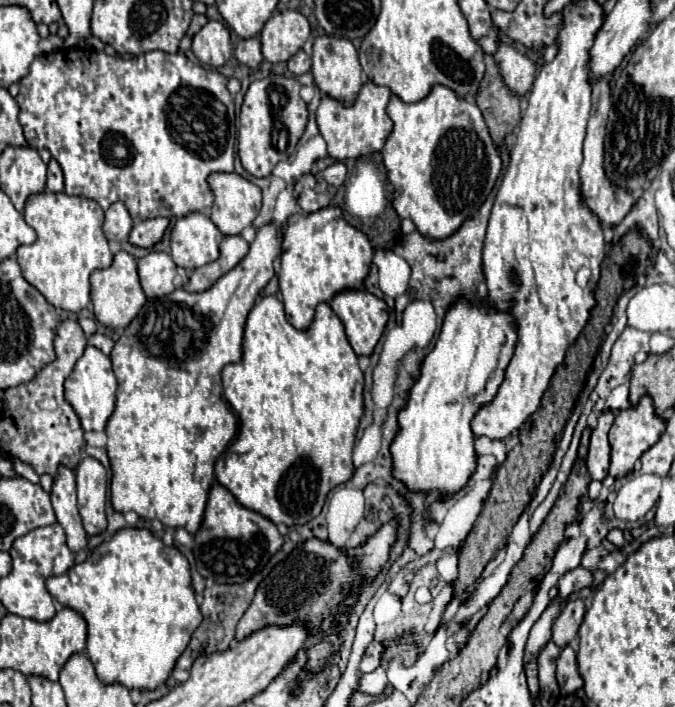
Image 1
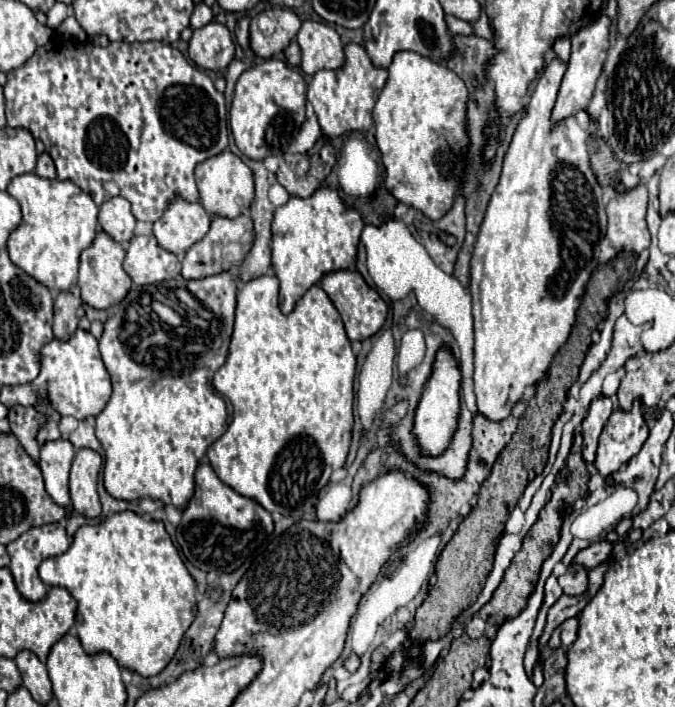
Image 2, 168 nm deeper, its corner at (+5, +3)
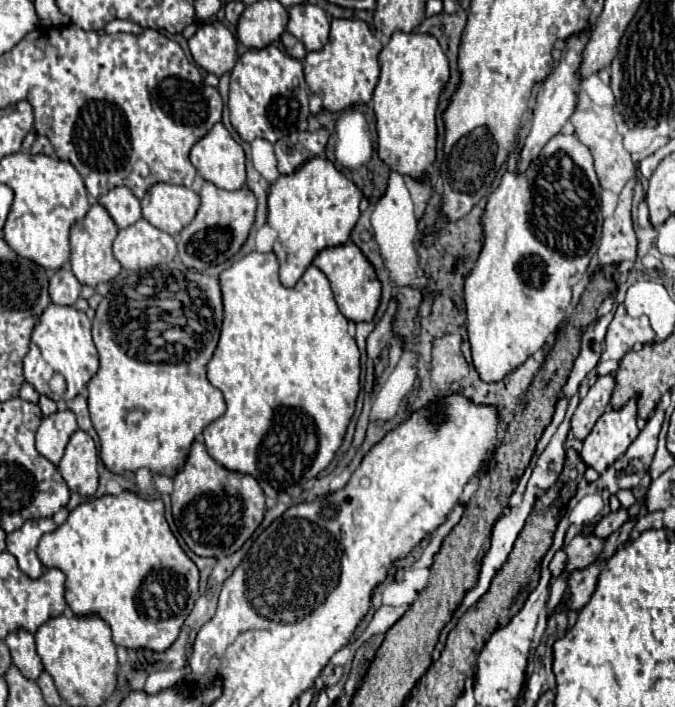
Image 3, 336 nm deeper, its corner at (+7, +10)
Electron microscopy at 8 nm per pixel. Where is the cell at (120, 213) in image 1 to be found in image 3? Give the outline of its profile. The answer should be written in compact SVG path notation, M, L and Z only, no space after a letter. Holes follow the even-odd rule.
M125 186L113 188L107 194L103 194L99 198L99 204L109 212L109 216L113 218L113 222L119 228L131 226L133 222L137 222L141 218L141 204L133 196L133 192Z

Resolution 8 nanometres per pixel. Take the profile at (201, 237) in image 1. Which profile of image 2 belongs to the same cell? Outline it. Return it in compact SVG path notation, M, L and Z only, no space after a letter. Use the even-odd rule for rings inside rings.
M173 197L165 213L153 223L153 235L167 251L183 257L183 253L207 233L211 215L201 203L189 203L183 197Z

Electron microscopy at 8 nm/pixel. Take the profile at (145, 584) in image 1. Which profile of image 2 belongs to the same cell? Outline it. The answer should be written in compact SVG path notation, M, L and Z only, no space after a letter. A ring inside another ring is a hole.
M133 511L113 513L97 525L79 527L63 555L49 557L39 565L39 577L45 585L65 587L75 597L75 629L87 653L107 651L121 667L137 671L143 677L153 677L165 669L197 615L195 579L187 571L163 523L155 519L147 521Z

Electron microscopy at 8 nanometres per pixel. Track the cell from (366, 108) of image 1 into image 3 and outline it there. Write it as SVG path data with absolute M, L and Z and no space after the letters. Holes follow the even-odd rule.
M333 20L329 42L319 52L305 56L305 80L313 94L323 94L323 108L327 112L341 112L351 106L363 106L371 100L379 80L379 54L383 44L373 36L371 28L361 20Z

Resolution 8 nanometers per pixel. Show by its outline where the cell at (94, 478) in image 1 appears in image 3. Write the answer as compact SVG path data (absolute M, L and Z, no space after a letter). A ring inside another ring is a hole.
M77 430L59 462L59 472L71 492L85 498L97 492L97 448L89 434Z

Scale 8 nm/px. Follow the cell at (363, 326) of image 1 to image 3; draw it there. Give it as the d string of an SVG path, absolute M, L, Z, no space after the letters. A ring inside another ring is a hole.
M353 242L319 252L317 258L313 260L313 264L331 282L335 302L347 320L353 320L353 322L371 322L373 320L373 316L379 308L379 302L381 302L381 282L377 280L373 266L365 260L361 250Z

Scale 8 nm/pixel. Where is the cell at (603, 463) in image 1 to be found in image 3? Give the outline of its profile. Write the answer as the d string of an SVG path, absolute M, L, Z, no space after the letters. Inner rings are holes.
M611 374L599 376L597 382L589 388L587 396L581 398L581 402L573 414L573 420L571 420L571 432L575 434L577 440L585 440L589 436L589 432L593 430L595 422L599 420L599 416L605 412L613 386L615 386L615 380Z

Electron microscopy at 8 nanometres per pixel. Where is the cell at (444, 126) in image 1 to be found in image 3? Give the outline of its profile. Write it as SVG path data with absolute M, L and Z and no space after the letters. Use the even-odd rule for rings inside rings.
M393 32L379 60L381 76L373 94L379 138L377 154L391 170L423 180L427 166L435 162L437 154L437 104L451 76L449 60L433 36L419 32Z

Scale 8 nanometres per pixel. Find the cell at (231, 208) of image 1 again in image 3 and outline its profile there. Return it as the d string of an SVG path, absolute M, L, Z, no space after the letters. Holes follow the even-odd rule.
M215 124L213 130L193 146L191 162L203 180L223 190L241 190L245 184L245 152L223 124Z

